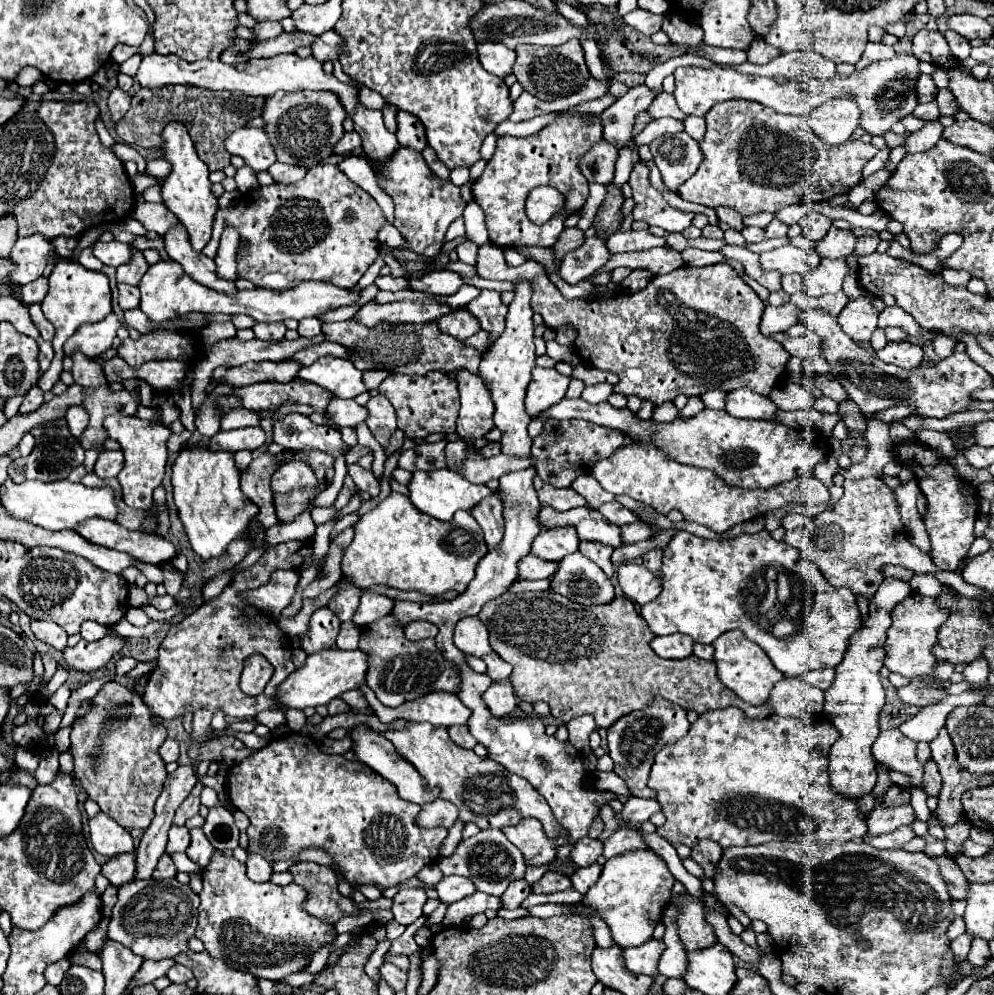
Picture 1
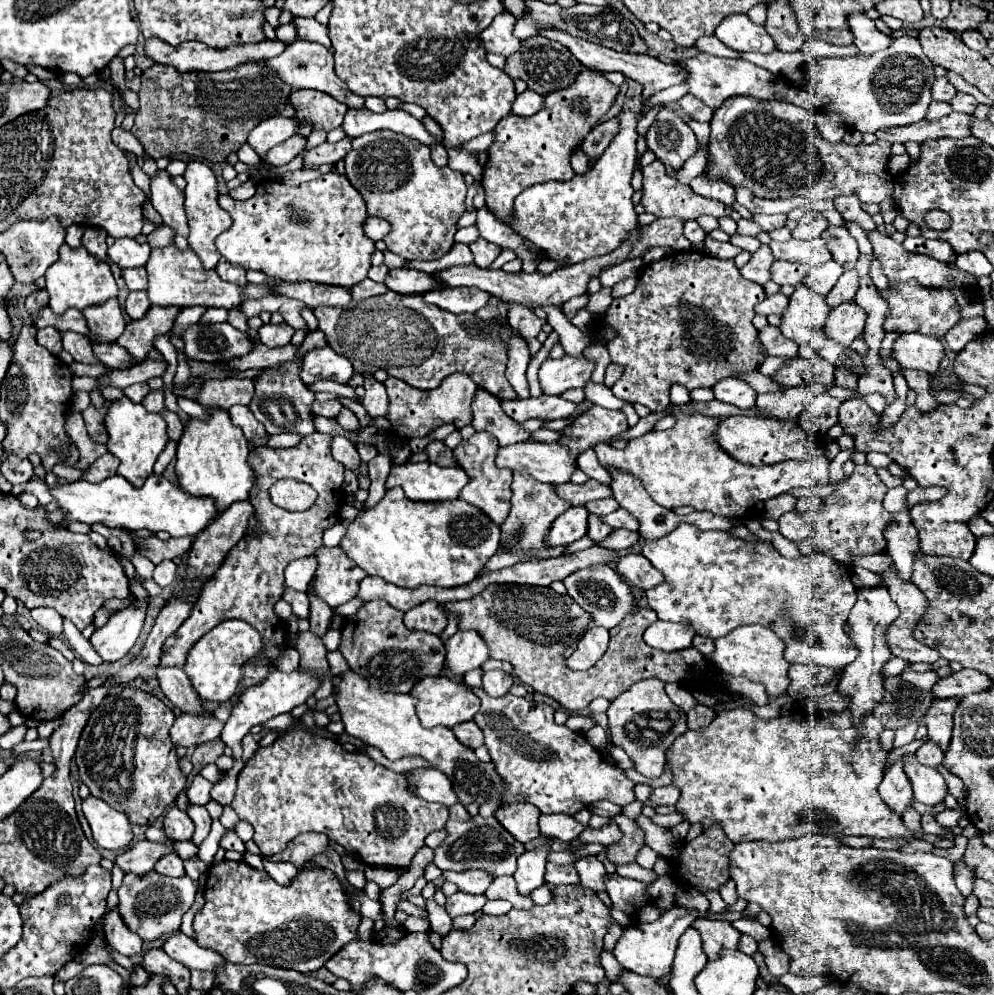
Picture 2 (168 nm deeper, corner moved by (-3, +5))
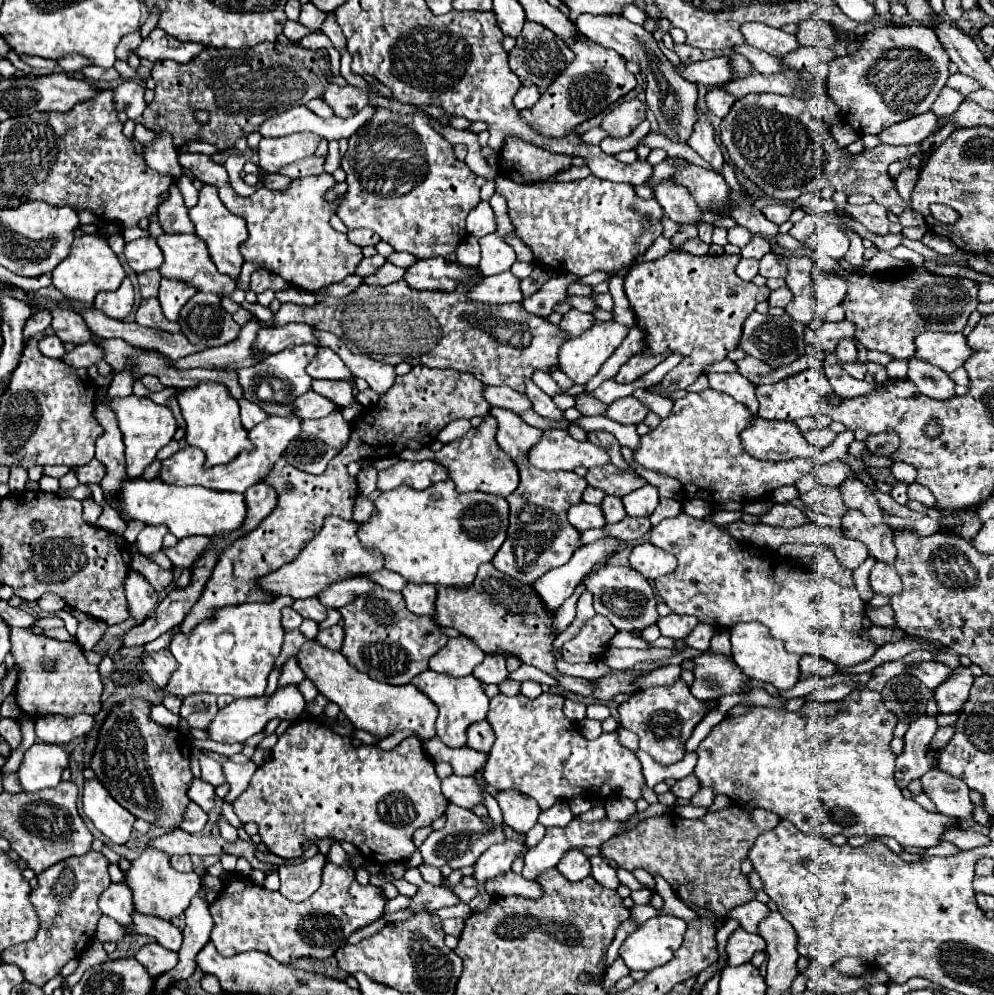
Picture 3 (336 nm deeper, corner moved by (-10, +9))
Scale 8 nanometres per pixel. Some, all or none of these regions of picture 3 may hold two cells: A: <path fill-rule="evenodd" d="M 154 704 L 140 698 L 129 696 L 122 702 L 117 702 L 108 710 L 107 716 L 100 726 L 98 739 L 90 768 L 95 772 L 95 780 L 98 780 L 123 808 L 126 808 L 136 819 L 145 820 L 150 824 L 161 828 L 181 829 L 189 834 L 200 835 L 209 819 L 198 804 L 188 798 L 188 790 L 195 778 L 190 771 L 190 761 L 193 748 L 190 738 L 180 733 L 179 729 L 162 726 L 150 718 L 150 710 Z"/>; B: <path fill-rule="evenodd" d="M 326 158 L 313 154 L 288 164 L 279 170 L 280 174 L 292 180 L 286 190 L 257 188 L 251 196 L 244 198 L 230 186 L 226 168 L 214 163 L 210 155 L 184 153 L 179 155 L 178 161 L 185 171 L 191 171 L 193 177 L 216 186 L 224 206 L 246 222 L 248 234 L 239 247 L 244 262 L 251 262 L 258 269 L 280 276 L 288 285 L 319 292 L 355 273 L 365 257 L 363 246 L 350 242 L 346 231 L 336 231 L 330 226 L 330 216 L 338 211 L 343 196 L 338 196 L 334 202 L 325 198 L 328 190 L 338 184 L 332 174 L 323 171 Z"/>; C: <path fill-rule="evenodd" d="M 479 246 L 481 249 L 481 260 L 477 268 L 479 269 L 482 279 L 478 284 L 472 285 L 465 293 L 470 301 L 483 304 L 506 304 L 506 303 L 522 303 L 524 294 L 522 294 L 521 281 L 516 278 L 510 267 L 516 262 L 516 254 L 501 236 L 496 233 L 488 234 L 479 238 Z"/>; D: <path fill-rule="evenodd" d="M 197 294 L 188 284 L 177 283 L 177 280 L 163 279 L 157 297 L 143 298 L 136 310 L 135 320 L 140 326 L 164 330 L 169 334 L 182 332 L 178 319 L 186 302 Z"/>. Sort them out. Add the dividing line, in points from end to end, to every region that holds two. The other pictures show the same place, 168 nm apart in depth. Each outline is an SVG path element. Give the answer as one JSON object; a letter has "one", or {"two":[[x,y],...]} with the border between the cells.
{"A":{"two":[[190,801],[184,808],[177,827]]},"B":{"two":[[323,173],[298,177],[292,180]]},"C":{"two":[[509,271],[495,274],[482,277]]},"D":{"two":[[157,296],[162,314],[176,323]]}}

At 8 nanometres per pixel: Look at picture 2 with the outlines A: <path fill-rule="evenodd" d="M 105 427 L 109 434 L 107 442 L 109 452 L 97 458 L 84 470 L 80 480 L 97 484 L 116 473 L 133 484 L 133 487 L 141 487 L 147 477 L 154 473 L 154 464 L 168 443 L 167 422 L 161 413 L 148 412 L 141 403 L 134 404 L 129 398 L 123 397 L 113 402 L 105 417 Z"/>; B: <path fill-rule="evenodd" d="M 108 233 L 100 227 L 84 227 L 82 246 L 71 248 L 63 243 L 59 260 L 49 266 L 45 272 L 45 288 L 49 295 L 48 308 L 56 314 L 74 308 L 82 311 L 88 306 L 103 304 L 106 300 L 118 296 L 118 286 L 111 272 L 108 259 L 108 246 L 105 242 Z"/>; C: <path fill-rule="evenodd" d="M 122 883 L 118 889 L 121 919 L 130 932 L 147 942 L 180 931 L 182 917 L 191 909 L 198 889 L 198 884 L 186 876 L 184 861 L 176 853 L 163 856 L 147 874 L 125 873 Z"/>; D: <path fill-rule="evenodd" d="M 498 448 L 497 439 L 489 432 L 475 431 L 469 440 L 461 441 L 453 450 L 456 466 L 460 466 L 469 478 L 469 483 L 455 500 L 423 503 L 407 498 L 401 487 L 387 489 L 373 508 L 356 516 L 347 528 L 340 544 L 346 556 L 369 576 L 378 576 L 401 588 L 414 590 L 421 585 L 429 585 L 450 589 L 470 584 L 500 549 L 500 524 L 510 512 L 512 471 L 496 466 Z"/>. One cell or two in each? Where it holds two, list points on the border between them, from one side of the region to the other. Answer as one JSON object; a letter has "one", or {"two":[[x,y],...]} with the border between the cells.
{"A":{"two":[[108,452],[112,453],[119,461],[116,473]]},"B":{"two":[[82,246],[95,256],[108,261]]},"C":{"two":[[154,868],[156,871],[169,876],[185,875]]},"D":{"two":[[458,498],[474,504],[499,525]]}}

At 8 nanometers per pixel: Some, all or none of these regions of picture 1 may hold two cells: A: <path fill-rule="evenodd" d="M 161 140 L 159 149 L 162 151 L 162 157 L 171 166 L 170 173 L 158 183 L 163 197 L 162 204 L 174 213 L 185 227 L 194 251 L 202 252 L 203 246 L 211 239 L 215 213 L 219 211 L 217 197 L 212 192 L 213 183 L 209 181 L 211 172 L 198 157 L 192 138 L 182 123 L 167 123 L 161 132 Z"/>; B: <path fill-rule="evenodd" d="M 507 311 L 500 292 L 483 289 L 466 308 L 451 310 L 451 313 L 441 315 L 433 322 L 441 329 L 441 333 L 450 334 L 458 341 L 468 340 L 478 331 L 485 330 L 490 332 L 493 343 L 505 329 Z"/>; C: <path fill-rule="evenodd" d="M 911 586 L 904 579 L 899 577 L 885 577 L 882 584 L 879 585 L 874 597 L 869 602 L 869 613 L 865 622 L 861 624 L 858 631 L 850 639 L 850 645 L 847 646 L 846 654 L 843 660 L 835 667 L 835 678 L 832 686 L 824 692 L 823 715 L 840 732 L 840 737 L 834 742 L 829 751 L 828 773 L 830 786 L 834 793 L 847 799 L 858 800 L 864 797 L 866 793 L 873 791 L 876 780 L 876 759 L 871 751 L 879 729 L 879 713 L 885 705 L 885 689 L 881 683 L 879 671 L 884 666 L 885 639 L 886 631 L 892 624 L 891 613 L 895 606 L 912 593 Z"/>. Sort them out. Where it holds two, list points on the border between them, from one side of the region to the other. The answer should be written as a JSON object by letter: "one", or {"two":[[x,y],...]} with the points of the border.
{"A":"one","B":{"two":[[464,308],[478,321],[478,324],[483,329]]},"C":"one"}

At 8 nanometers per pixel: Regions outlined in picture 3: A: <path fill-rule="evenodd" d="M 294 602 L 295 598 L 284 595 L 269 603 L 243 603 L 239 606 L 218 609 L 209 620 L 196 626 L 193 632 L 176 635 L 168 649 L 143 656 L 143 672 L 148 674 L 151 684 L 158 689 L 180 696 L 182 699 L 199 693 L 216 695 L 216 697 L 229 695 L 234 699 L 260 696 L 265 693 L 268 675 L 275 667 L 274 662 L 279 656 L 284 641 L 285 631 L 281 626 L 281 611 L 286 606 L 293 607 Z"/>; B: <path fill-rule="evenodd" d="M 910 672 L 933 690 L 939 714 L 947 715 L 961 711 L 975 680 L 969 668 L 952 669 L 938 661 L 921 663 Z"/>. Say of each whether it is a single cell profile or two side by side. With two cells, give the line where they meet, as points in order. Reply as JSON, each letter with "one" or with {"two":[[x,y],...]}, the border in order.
{"A":{"two":[[169,648],[169,651],[177,661],[177,666],[169,679],[166,691]]},"B":{"two":[[953,669],[953,674],[933,690]]}}

